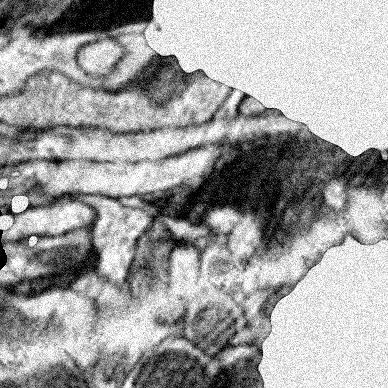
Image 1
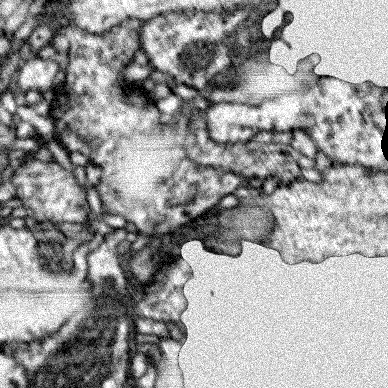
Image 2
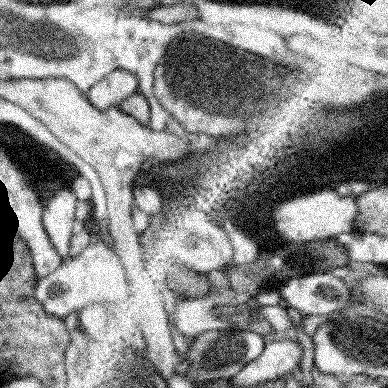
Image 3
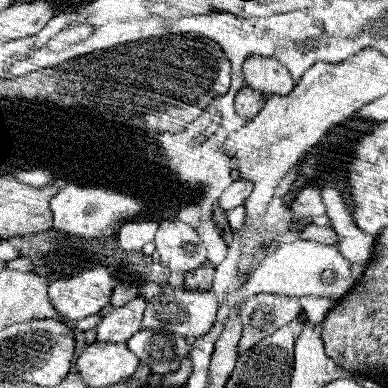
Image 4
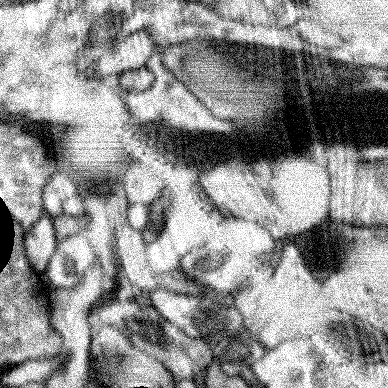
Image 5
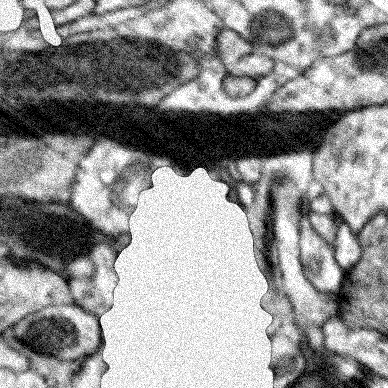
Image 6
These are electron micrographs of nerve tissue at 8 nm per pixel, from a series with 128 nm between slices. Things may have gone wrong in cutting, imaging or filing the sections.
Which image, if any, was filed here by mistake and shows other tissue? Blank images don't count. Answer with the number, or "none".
2

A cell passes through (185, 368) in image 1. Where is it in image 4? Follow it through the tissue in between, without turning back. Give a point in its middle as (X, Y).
(157, 350)

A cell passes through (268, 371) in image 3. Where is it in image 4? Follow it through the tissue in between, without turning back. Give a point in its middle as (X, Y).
(102, 363)

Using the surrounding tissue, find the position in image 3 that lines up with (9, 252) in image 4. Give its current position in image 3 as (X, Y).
(384, 249)

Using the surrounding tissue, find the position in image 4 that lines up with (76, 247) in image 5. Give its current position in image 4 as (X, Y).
(314, 245)

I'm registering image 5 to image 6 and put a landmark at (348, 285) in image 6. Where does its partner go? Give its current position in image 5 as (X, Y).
(38, 275)

